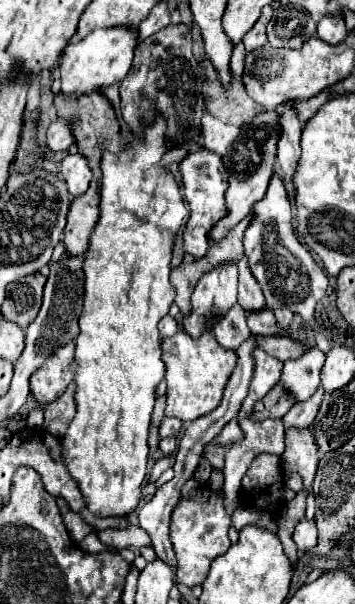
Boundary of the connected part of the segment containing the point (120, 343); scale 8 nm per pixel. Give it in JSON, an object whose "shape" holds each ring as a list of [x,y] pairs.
{"shape":[[[158,114],[154,118],[154,124],[148,124],[144,128],[144,138],[142,140],[130,140],[122,152],[112,154],[102,150],[102,160],[100,160],[100,168],[102,168],[102,184],[100,184],[100,218],[90,234],[90,246],[86,250],[86,260],[82,264],[84,270],[84,302],[82,302],[82,314],[78,318],[78,326],[80,326],[80,334],[76,336],[76,354],[74,354],[74,362],[70,366],[70,370],[74,372],[74,384],[76,384],[76,416],[68,426],[66,436],[60,440],[62,442],[62,460],[72,476],[72,480],[78,484],[80,492],[82,492],[82,500],[86,502],[86,508],[98,516],[98,518],[108,518],[108,516],[120,516],[120,518],[128,518],[140,504],[142,498],[142,482],[146,480],[146,468],[148,468],[148,424],[150,424],[150,414],[154,408],[154,398],[156,398],[156,386],[160,384],[160,380],[166,374],[166,368],[162,366],[162,358],[160,358],[160,332],[158,332],[158,322],[162,316],[168,314],[170,304],[174,302],[174,288],[168,280],[170,274],[170,260],[172,260],[172,246],[176,242],[176,232],[184,222],[184,216],[188,214],[188,208],[182,200],[180,188],[172,176],[172,172],[162,164],[162,156],[168,152],[166,146],[166,118],[162,114]]]}

